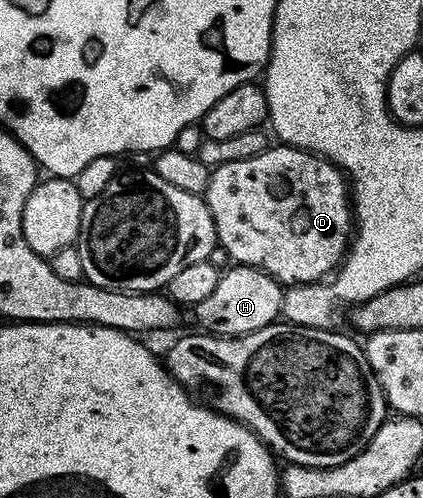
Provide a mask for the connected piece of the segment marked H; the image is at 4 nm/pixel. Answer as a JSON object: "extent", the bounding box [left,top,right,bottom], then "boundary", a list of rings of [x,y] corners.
{"extent":[195,263,285,336],"boundary":[[[234,263],[233,268],[221,272],[215,290],[195,305],[197,324],[202,333],[210,336],[246,336],[263,326],[274,323],[281,316],[285,288],[262,268]]]}

